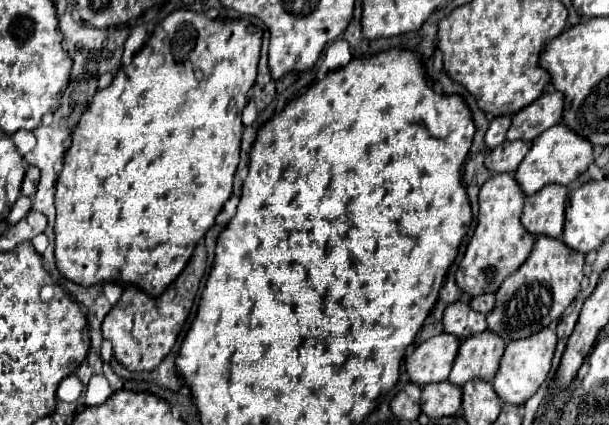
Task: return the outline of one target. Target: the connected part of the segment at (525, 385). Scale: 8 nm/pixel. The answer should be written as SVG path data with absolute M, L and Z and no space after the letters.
M553 328L539 330L537 334L531 334L529 338L523 338L523 340L509 342L501 358L499 372L493 380L493 388L499 394L499 398L503 402L511 402L517 406L525 404L537 392L537 388L545 382L551 368L551 358L555 354L555 346L557 346L557 334Z

